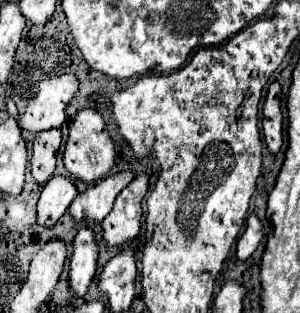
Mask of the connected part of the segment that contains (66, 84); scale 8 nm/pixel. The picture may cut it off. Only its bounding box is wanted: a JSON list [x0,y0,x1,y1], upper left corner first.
[16,75,78,133]

